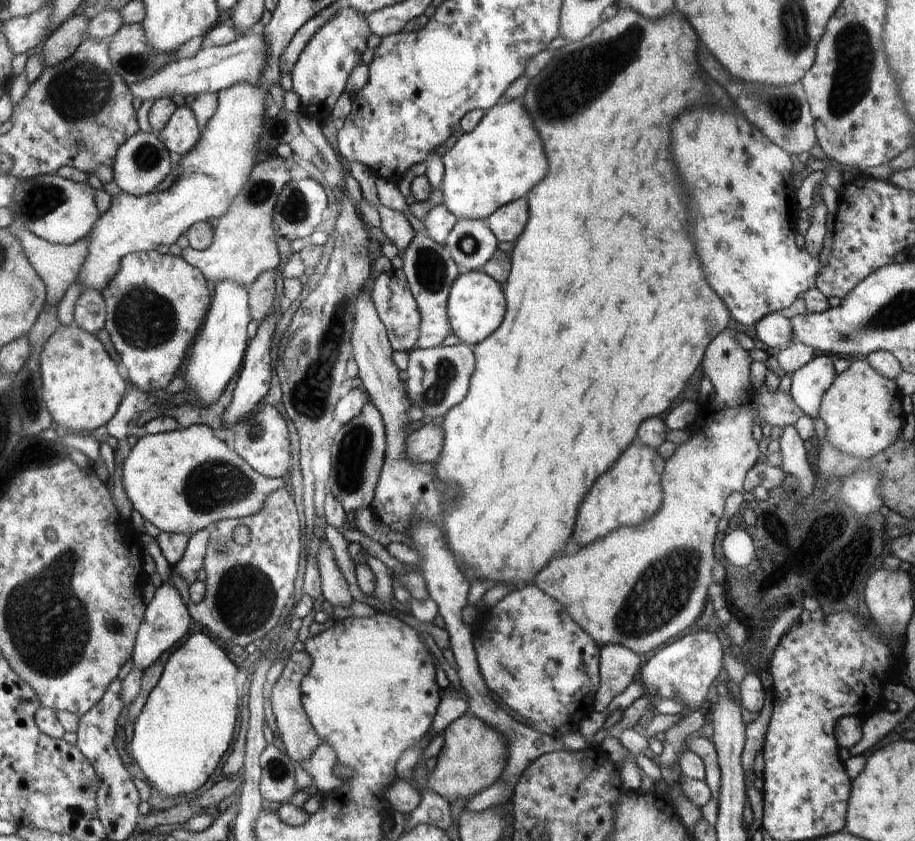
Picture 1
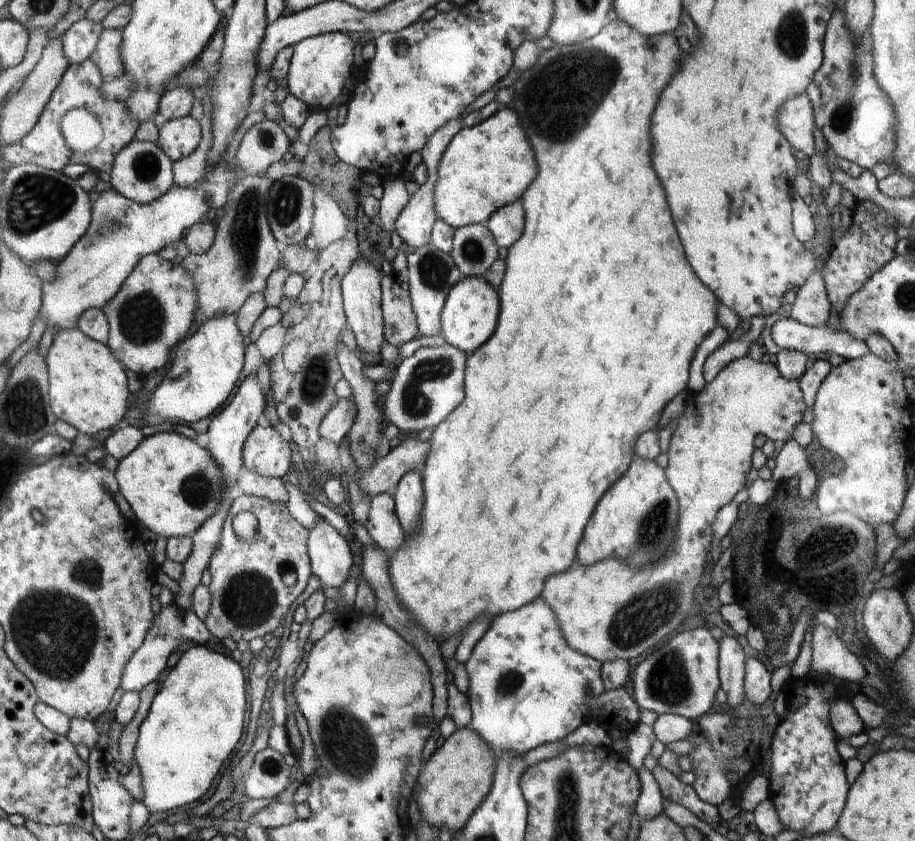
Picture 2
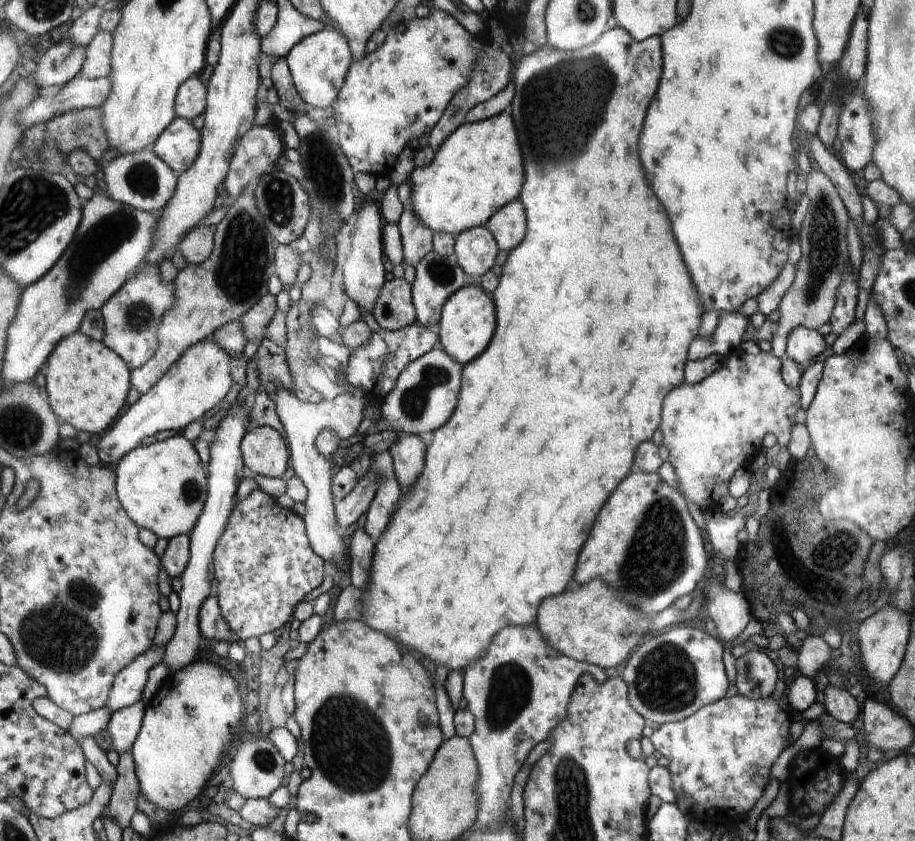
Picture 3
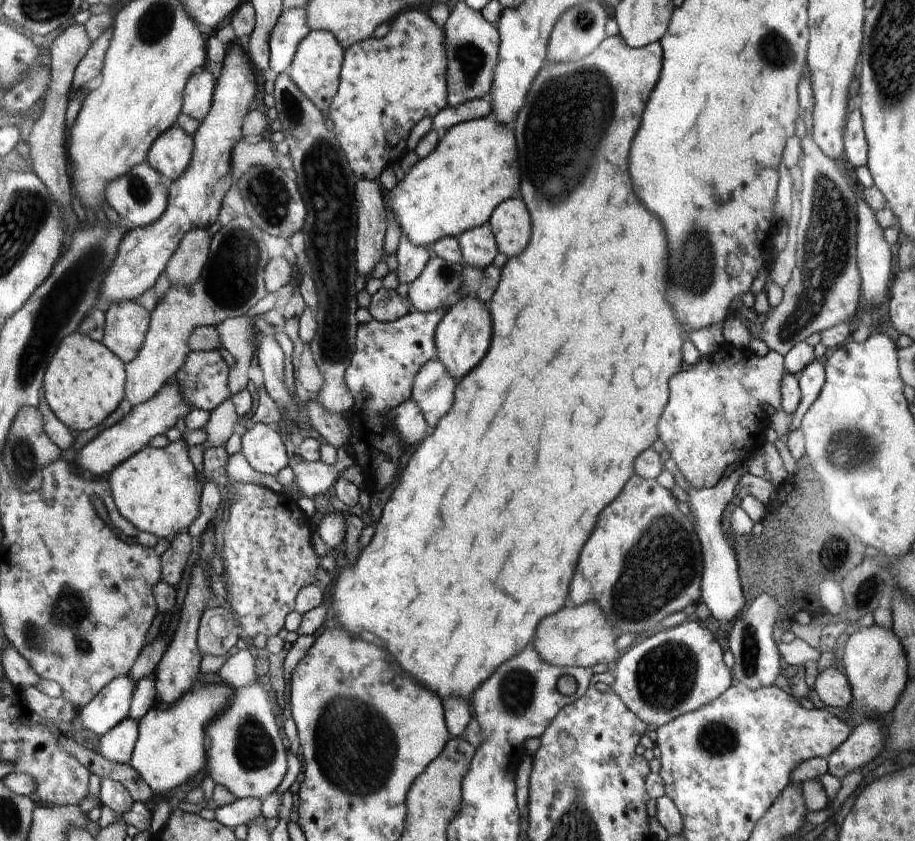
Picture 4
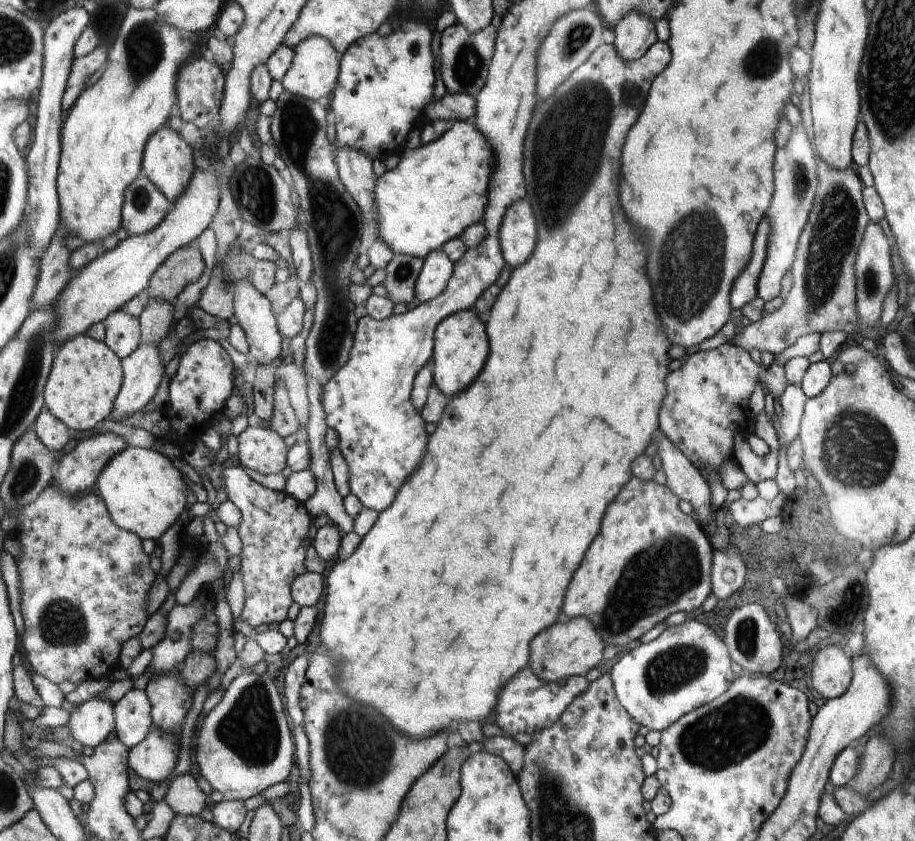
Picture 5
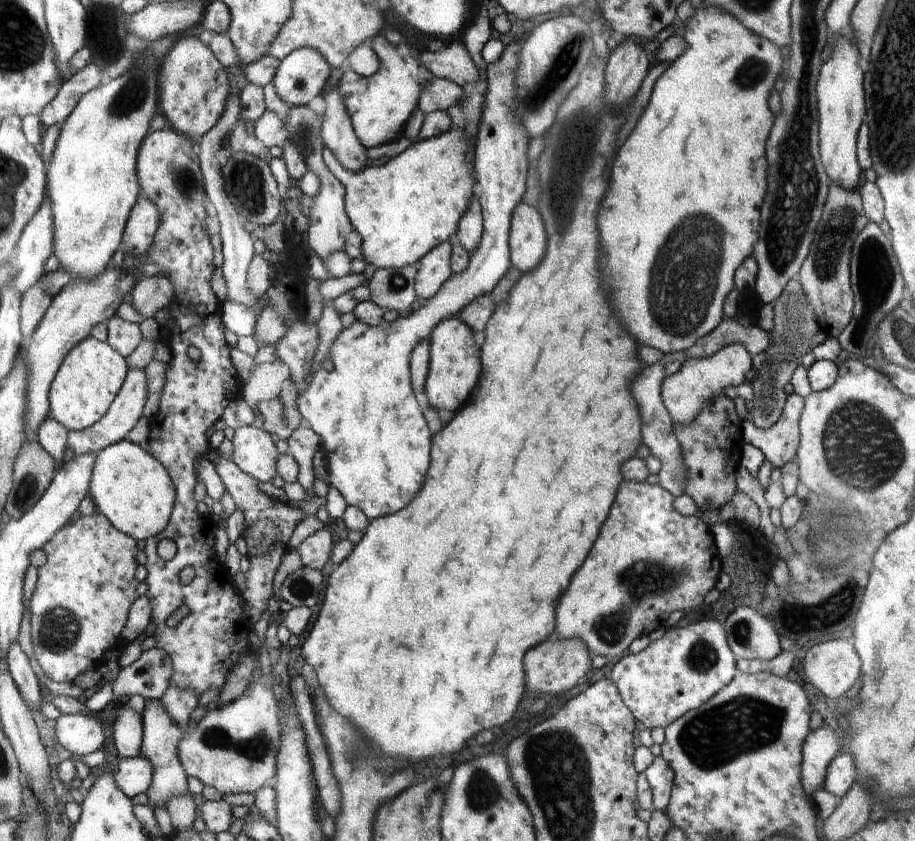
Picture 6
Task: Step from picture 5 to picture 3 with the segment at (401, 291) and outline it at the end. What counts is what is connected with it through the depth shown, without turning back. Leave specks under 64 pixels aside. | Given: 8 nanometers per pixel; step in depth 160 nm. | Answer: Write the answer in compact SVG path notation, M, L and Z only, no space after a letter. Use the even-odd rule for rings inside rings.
M412 203L403 206L397 225L401 232L403 261L415 267L425 254L433 250L434 232L415 215Z

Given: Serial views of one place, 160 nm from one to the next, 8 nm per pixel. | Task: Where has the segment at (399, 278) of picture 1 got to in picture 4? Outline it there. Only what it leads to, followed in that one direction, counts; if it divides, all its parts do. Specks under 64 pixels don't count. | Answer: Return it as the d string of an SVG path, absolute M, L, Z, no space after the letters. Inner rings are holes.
M382 287L371 295L368 312L375 321L389 323L410 313L410 304L408 296L399 295L396 289Z

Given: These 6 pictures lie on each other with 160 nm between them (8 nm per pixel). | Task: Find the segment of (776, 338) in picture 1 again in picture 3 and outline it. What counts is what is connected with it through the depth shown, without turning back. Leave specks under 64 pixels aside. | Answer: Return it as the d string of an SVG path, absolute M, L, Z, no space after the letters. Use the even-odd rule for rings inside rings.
M797 326L786 341L787 358L798 364L808 365L808 362L816 356L820 356L827 345L816 329L812 330L803 326Z

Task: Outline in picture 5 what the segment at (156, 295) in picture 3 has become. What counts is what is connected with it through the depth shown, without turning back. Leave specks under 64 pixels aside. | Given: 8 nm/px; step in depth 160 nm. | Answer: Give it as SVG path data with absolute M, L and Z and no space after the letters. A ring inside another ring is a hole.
M118 310L111 312L104 320L103 341L124 360L142 344L140 318Z

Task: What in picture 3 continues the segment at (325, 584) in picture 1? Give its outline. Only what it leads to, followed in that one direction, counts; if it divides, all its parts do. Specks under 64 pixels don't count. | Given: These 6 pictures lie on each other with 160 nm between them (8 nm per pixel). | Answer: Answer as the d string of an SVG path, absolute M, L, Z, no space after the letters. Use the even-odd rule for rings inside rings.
M281 386L274 396L275 409L278 418L282 421L286 440L289 441L290 456L293 457L292 474L295 474L307 488L307 497L304 502L306 511L302 520L306 521L306 532L309 543L314 552L323 561L340 564L344 558L344 540L338 534L339 524L335 515L335 506L332 501L331 482L333 468L327 457L318 452L315 445L316 437L321 430L329 428L341 439L352 439L362 424L363 412L368 404L368 396L362 388L350 386L349 391L342 390L333 401L328 399L317 402L304 402L292 392L287 392Z

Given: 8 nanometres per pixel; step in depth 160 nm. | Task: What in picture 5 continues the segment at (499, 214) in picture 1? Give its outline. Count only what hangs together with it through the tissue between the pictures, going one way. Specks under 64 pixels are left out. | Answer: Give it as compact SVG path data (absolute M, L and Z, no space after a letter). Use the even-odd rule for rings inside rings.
M527 198L518 199L506 208L498 229L503 259L511 267L524 264L537 241L537 222Z

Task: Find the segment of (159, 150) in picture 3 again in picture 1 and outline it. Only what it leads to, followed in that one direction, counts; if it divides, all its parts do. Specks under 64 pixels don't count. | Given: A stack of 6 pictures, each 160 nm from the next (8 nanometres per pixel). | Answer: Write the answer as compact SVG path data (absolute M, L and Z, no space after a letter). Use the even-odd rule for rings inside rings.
M186 104L176 108L176 112L158 135L166 148L180 157L190 154L201 140L201 130L196 124L193 110Z

